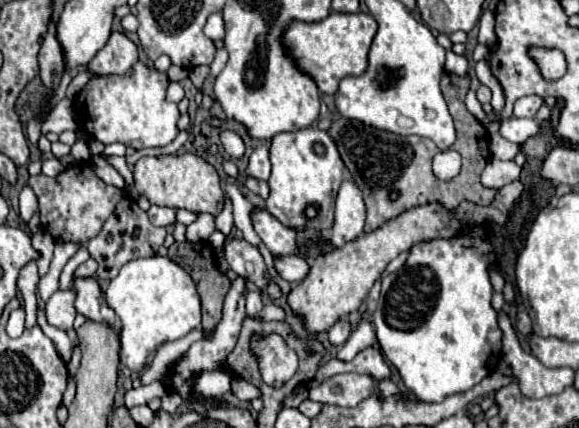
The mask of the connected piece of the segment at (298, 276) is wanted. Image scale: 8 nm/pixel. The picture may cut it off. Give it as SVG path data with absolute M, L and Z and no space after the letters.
M287 256L287 258L275 258L275 268L279 272L281 278L289 280L289 282L301 282L311 266L303 256Z

